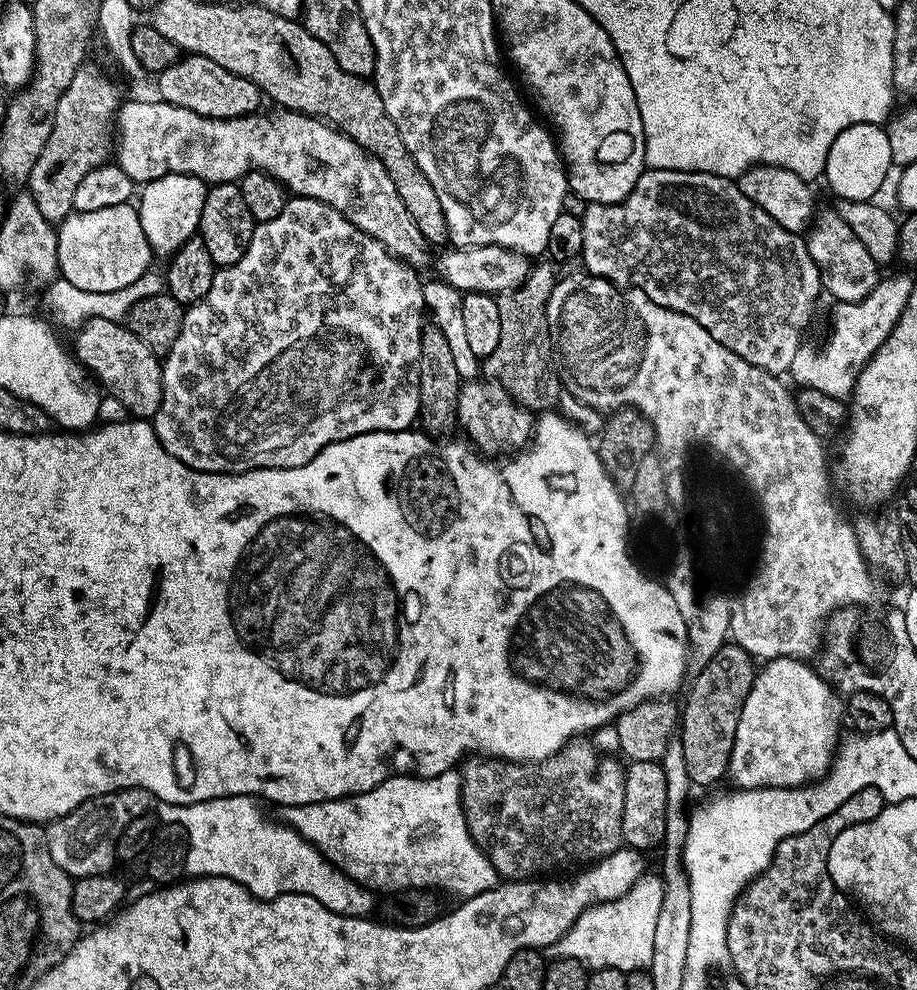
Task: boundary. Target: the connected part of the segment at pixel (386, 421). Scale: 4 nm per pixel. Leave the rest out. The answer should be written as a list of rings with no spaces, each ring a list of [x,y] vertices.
[[[292,196],[287,206],[278,214],[278,218],[270,218],[265,224],[257,223],[254,234],[250,238],[250,246],[246,254],[233,264],[217,267],[214,274],[214,282],[210,282],[210,290],[206,290],[206,298],[202,298],[197,304],[187,305],[182,322],[182,330],[178,334],[178,342],[162,360],[162,406],[154,417],[154,427],[162,446],[178,462],[190,466],[199,472],[252,472],[256,468],[297,468],[303,464],[309,464],[323,448],[331,444],[337,444],[343,440],[354,438],[358,434],[367,432],[402,432],[411,429],[417,423],[420,414],[418,402],[418,366],[420,365],[420,332],[426,323],[426,309],[424,307],[424,284],[416,277],[417,269],[393,256],[387,248],[383,248],[370,234],[366,234],[350,223],[338,210],[334,210],[329,204],[323,204],[321,200],[311,200],[305,196]]]

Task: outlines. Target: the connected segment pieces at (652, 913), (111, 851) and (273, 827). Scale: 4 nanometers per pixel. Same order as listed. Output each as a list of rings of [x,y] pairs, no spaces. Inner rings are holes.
[[[659,883],[652,884],[649,888],[635,887],[620,900],[592,905],[575,920],[560,939],[546,950],[547,955],[554,960],[576,960],[591,971],[621,968],[627,974],[647,969],[651,962],[661,891]]]
[[[120,788],[82,802],[70,814],[59,816],[47,825],[50,858],[54,858],[54,862],[73,878],[111,873],[115,869],[112,867],[118,864],[116,847],[122,830],[126,830],[134,818],[145,815],[153,804],[154,797],[141,788]]]
[[[215,796],[213,800],[203,800],[197,804],[157,803],[155,815],[162,818],[163,823],[180,824],[184,828],[188,842],[188,853],[184,858],[183,871],[189,877],[221,876],[230,878],[242,885],[251,896],[260,900],[273,900],[286,894],[306,894],[310,898],[318,898],[322,906],[334,910],[343,916],[367,917],[375,906],[373,889],[352,880],[343,870],[335,868],[309,840],[302,838],[298,830],[279,819],[271,820],[264,813],[265,805],[255,796]]]

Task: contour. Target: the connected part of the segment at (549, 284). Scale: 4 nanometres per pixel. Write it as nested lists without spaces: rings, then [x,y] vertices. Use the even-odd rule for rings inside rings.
[[[551,263],[540,264],[531,269],[528,275],[512,289],[511,292],[503,293],[498,299],[498,314],[502,314],[502,334],[498,337],[498,346],[494,354],[490,354],[483,361],[482,368],[492,380],[501,384],[512,399],[522,407],[531,410],[548,410],[553,407],[552,404],[562,396],[562,380],[552,369],[552,360],[554,364],[554,341],[552,331],[548,325],[548,303],[550,294],[554,290],[558,279],[557,269]]]

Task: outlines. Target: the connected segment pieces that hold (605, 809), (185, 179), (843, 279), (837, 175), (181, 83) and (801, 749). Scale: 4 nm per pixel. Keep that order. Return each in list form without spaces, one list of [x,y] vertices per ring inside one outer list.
[[[570,740],[550,758],[535,762],[495,758],[463,761],[459,773],[466,826],[476,845],[490,858],[497,877],[505,881],[540,878],[555,873],[552,872],[555,868],[568,868],[571,864],[587,866],[621,847],[625,765],[608,756],[599,756],[586,741]]]
[[[166,174],[143,185],[138,211],[142,230],[146,230],[146,238],[157,257],[171,257],[191,236],[197,235],[208,189],[209,185],[190,174]]]
[[[836,211],[823,212],[819,213],[806,236],[808,253],[810,258],[814,258],[814,266],[818,266],[820,271],[820,287],[827,295],[829,292],[833,296],[833,301],[858,303],[879,283],[882,277],[881,269],[874,262],[874,258],[870,258],[866,246],[858,242],[854,230],[846,226],[846,222]]]
[[[855,124],[834,138],[834,146],[830,146],[830,154],[826,158],[823,179],[828,180],[840,200],[872,200],[884,184],[888,168],[892,167],[887,131],[878,124]]]
[[[185,55],[164,72],[159,73],[159,99],[174,106],[182,106],[186,110],[194,110],[194,114],[202,114],[219,120],[229,120],[239,116],[251,116],[262,101],[260,88],[253,80],[242,78],[205,56]]]
[[[775,657],[767,661],[763,667],[757,671],[754,682],[750,686],[750,694],[746,694],[746,706],[742,706],[742,718],[738,718],[738,734],[734,738],[734,750],[732,757],[728,763],[728,776],[733,780],[737,789],[741,788],[800,788],[803,784],[810,784],[821,779],[828,769],[832,767],[834,753],[838,748],[838,741],[840,736],[840,720],[845,719],[846,704],[838,695],[837,689],[833,688],[828,681],[822,679],[819,671],[815,667],[812,668],[811,663],[805,662],[803,659],[796,659],[794,657]]]

